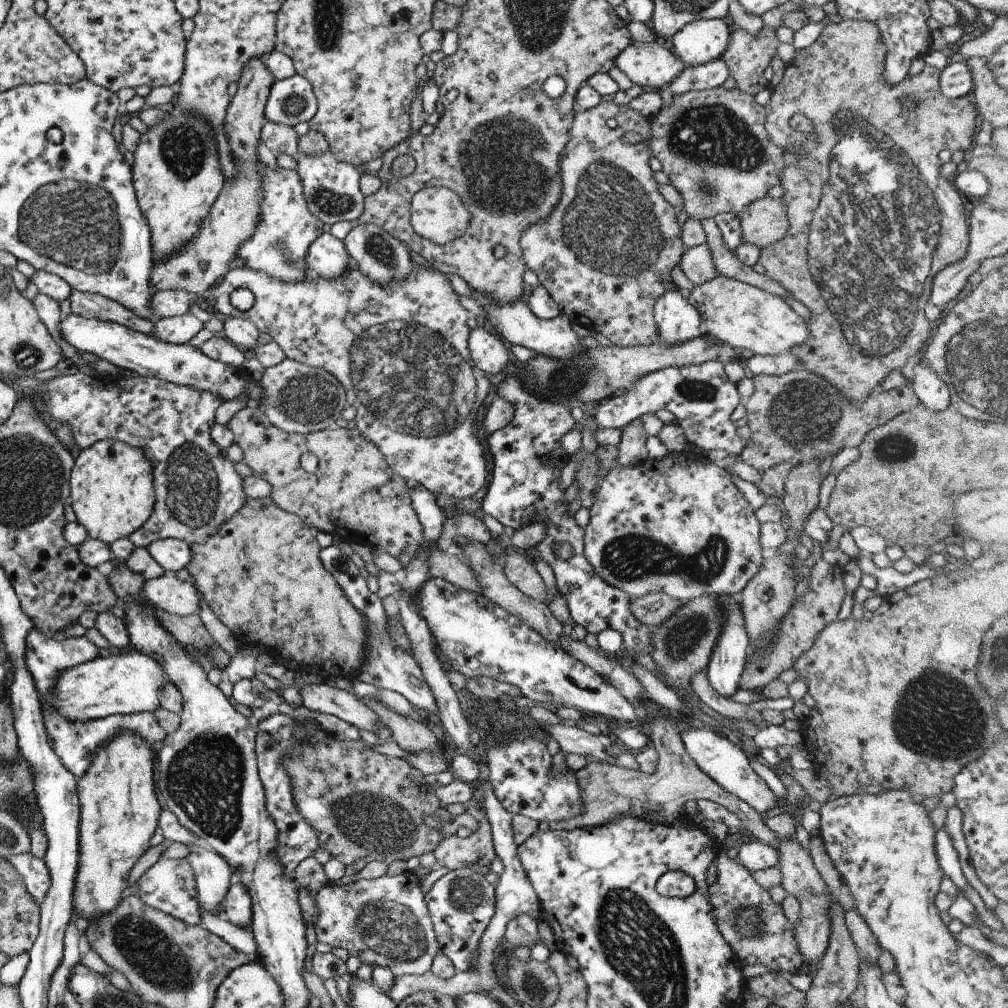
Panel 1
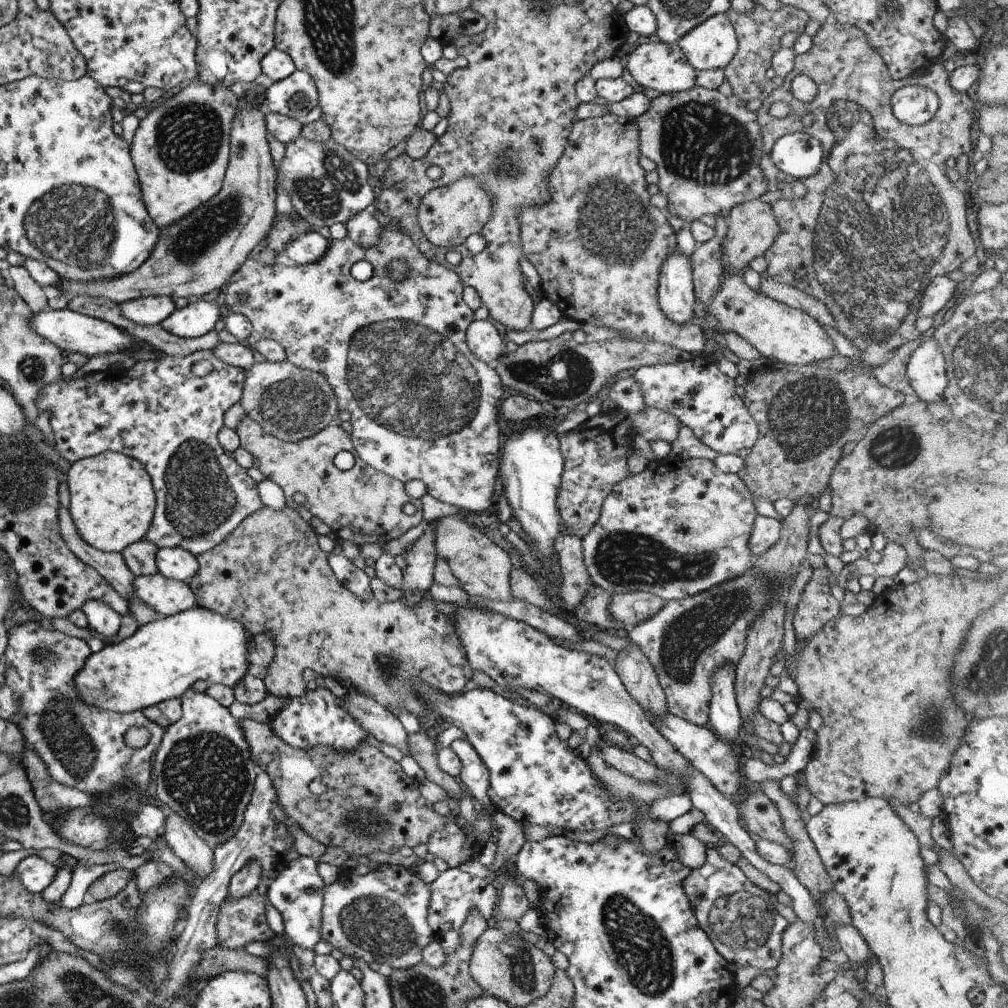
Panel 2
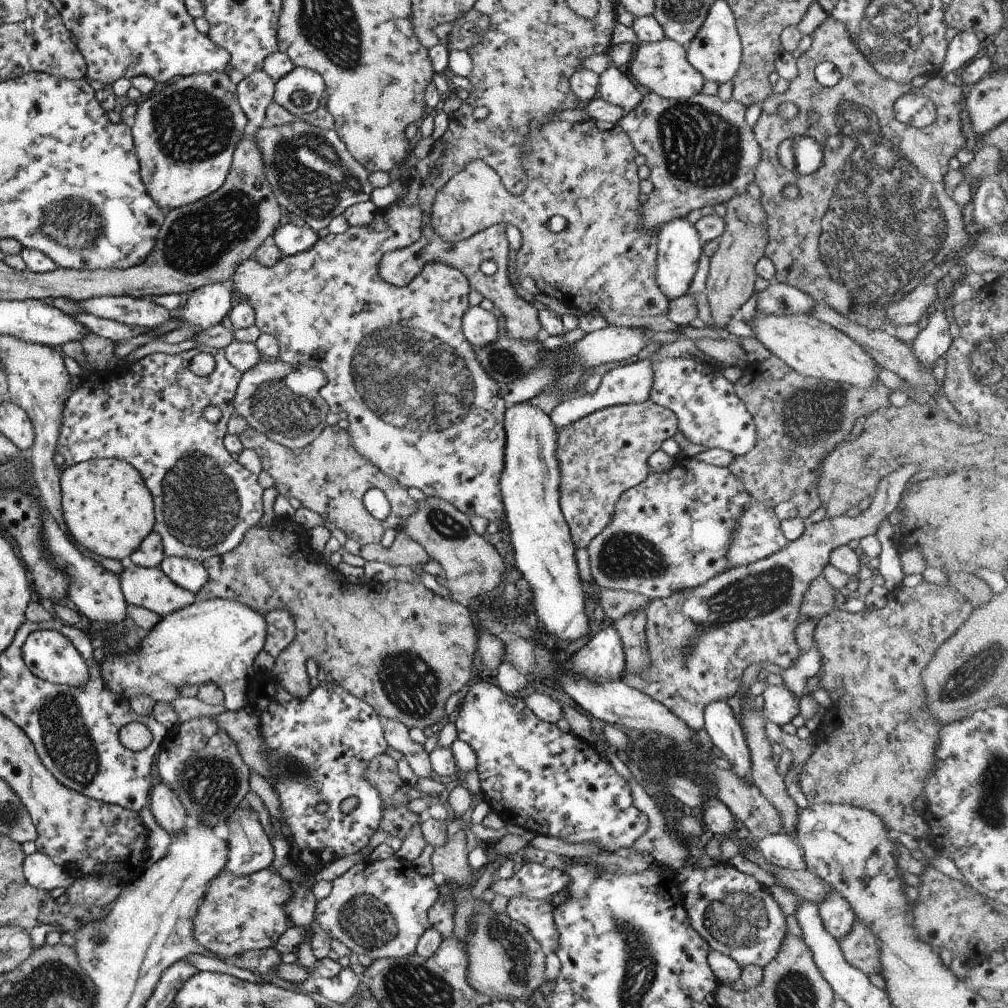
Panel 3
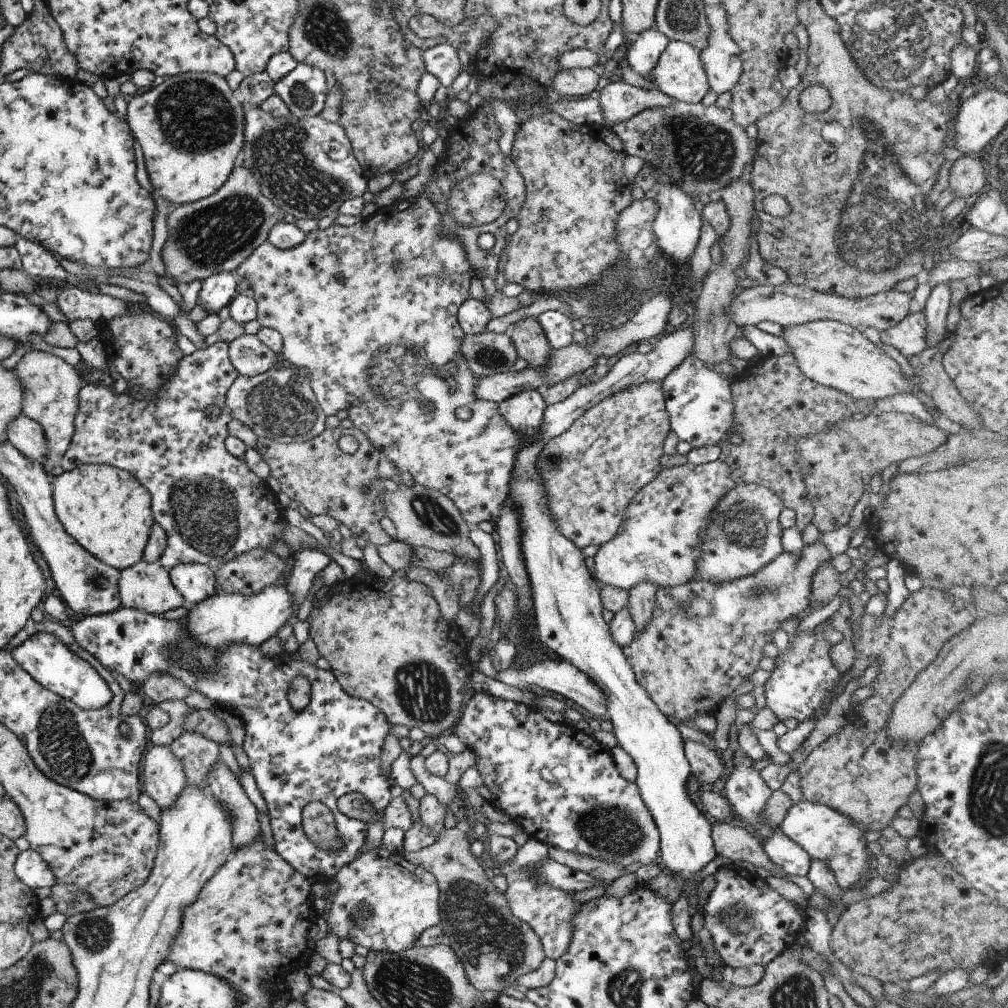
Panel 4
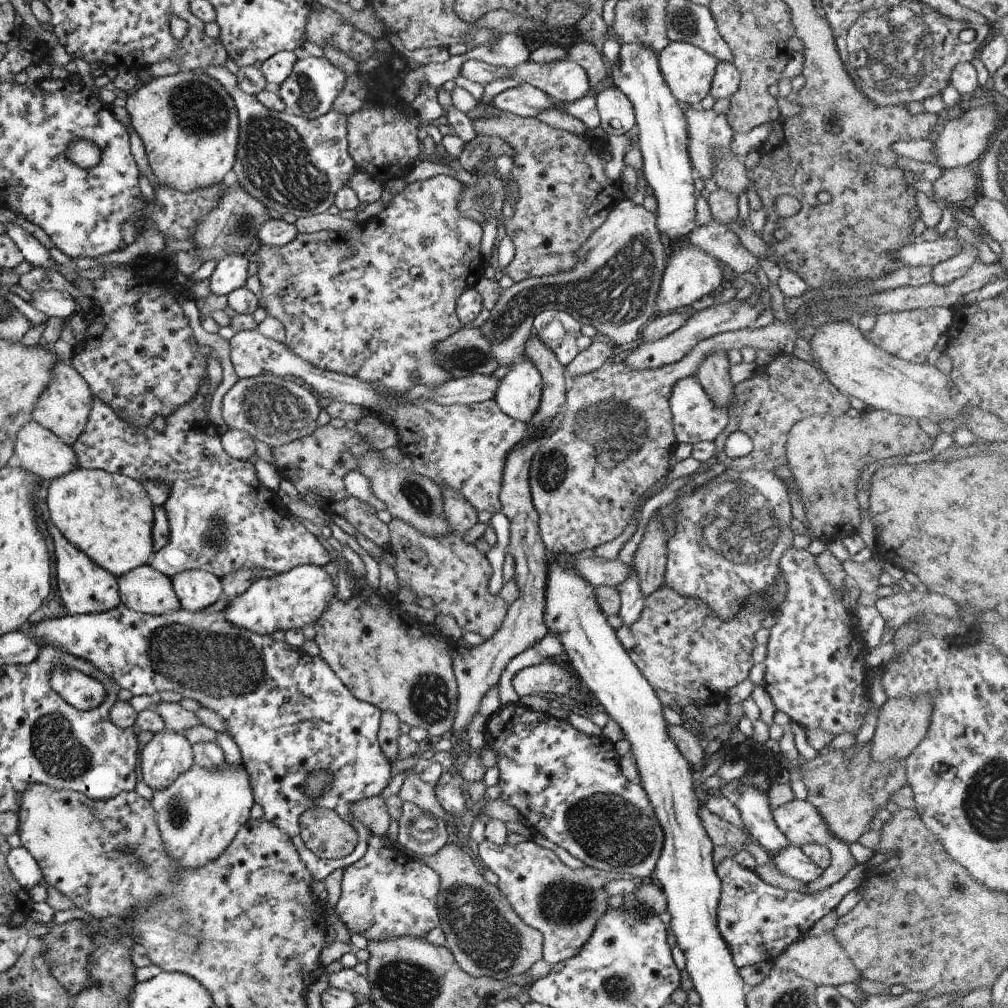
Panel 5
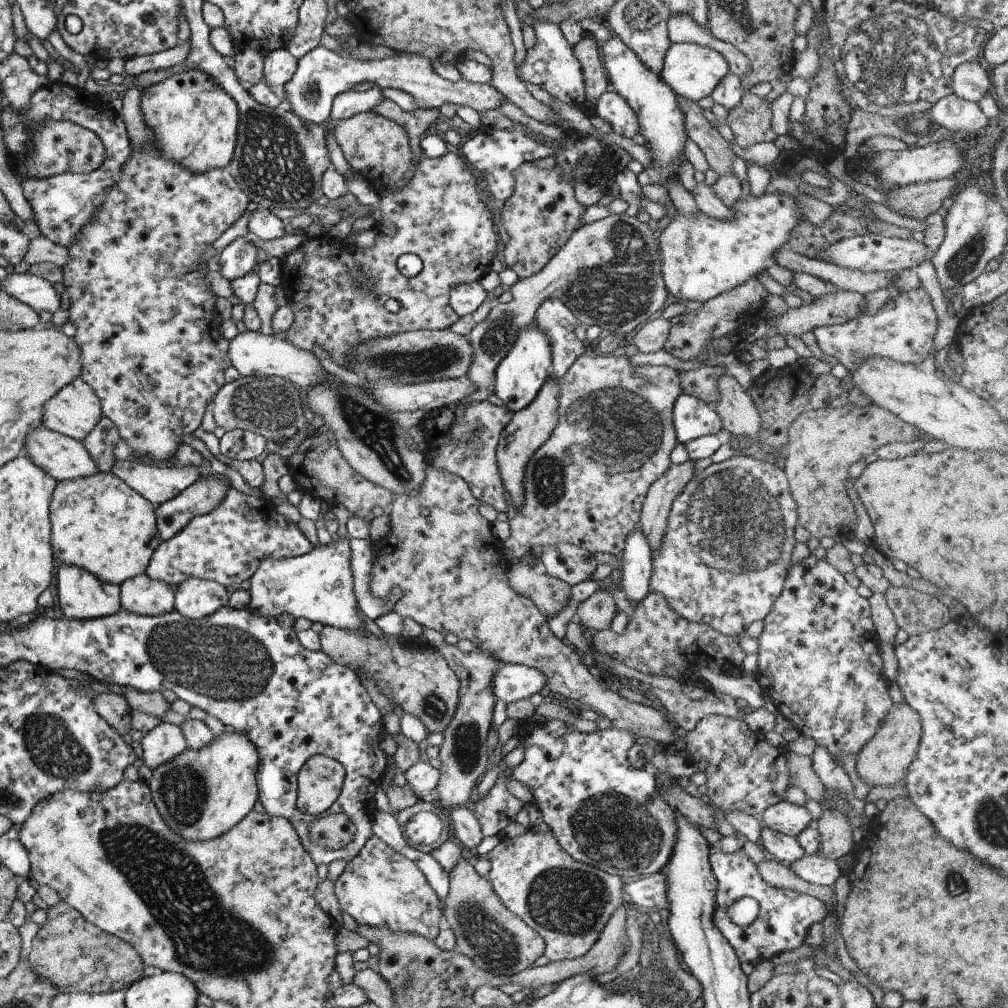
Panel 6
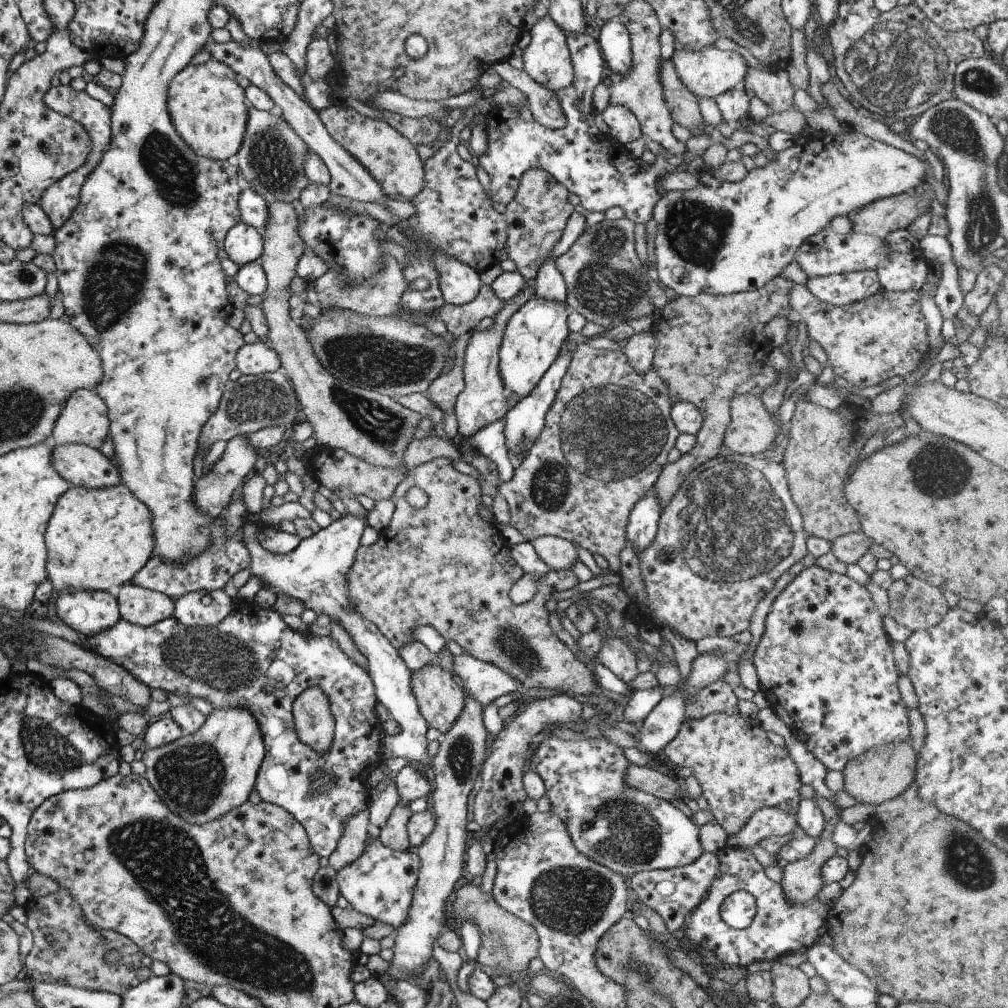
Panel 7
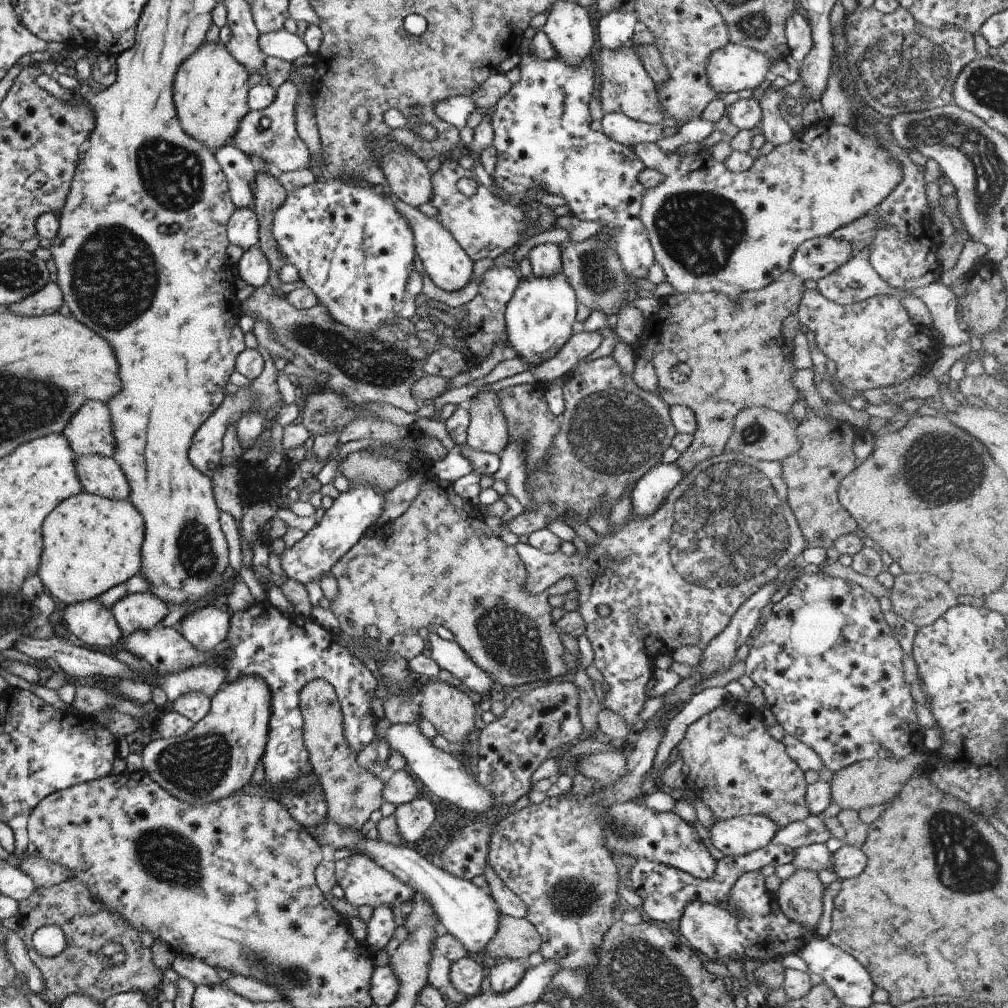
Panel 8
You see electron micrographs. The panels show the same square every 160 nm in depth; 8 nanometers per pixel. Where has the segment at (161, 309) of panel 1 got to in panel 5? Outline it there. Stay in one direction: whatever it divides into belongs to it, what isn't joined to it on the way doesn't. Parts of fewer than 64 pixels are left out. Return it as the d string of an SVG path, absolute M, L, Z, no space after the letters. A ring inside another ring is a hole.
M51 289L44 292L32 292L30 300L27 302L48 317L65 319L77 313L75 311L77 306L75 306L74 298L69 293L58 290Z

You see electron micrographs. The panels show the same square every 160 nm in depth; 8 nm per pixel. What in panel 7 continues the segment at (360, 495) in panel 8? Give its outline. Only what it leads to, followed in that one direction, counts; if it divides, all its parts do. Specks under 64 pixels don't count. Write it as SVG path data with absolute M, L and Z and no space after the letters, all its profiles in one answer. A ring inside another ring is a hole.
M248 514L241 526L244 545L249 553L249 572L255 576L262 587L273 590L275 595L285 594L289 598L299 600L305 609L313 610L316 615L327 614L329 621L337 622L351 637L355 648L367 660L368 676L373 684L376 700L381 703L389 718L392 719L399 728L399 734L382 733L379 740L379 758L381 762L389 758L403 758L407 762L421 762L427 769L433 770L431 757L427 756L427 740L424 733L428 729L425 720L418 712L413 692L411 692L411 672L397 650L379 633L379 630L365 618L353 612L349 606L349 596L347 596L347 572L353 564L353 558L357 547L361 544L361 536L365 525L363 518L351 516L351 514L341 514L340 520L331 523L307 538L301 539L299 544L291 551L282 555L270 553L263 550L257 542L257 534L254 534L254 527L259 526L261 517L258 514Z

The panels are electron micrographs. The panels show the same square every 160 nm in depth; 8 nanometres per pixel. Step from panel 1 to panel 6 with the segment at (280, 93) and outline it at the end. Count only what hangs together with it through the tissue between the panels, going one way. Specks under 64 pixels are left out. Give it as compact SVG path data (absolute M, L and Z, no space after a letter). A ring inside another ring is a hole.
M319 44L298 58L293 76L283 85L285 102L300 119L317 124L328 118L333 99L339 93L349 91L361 82L371 82L380 90L384 88L403 90L414 98L417 108L436 111L441 104L452 102L465 105L479 113L498 109L505 98L487 83L472 83L463 79L452 82L439 77L423 55L390 55L379 60L362 61L341 56Z

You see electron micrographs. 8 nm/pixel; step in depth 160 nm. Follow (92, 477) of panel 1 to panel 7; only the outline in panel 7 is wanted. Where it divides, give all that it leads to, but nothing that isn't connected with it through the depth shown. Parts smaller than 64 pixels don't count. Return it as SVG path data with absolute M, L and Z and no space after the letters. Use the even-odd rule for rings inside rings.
M123 482L100 489L69 486L54 504L46 524L44 543L48 552L45 564L46 578L49 579L53 590L61 592L63 588L75 588L106 591L111 586L120 587L129 583L133 575L152 557L154 542L151 514Z

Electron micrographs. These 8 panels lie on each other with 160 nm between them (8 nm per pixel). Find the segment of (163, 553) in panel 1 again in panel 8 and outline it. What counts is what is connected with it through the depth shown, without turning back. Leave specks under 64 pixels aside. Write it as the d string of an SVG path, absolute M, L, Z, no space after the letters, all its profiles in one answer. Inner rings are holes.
M213 604L203 605L179 620L179 631L198 651L219 648L229 630L227 611Z

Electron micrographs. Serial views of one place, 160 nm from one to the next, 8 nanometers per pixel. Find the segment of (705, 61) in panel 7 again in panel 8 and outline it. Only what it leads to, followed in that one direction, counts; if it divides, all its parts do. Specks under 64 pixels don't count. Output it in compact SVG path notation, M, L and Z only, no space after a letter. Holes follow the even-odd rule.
M728 42L708 56L706 81L717 97L745 88L755 89L771 77L767 71L770 62L756 50Z

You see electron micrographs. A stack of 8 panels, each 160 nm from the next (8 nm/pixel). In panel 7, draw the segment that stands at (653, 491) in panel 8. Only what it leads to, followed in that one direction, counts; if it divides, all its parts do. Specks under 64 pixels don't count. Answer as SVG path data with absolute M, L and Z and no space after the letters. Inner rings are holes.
M653 488L641 496L627 516L626 541L635 553L645 550L655 537L661 512Z

